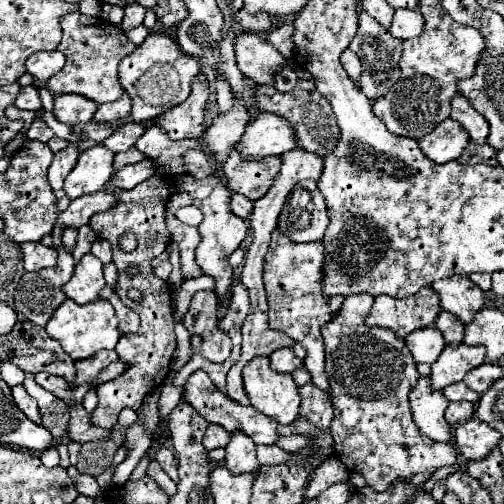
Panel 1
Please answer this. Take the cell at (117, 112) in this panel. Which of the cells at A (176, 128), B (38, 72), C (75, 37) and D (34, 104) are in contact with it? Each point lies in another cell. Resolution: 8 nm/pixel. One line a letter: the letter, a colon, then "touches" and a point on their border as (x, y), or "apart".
A: apart
B: apart
C: touches (113, 100)
D: apart

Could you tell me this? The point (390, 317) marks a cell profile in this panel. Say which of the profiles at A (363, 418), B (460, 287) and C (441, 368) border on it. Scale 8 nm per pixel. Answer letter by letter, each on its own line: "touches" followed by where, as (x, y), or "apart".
A: touches (379, 326)
B: touches (437, 295)
C: apart

